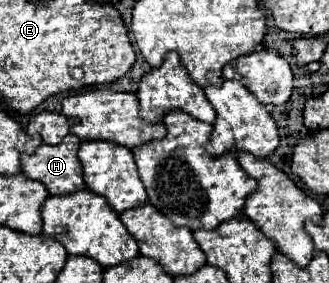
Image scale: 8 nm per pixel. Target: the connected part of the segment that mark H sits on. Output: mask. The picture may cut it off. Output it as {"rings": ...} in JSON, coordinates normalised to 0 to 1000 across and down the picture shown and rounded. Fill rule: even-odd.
{"rings":[[[225,473],[170,516],[128,509],[103,544],[67,551],[67,601],[85,629],[128,643],[158,693],[237,678],[255,664],[237,523],[243,495]]]}

